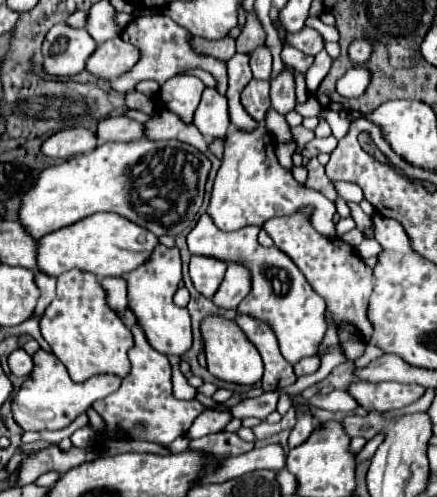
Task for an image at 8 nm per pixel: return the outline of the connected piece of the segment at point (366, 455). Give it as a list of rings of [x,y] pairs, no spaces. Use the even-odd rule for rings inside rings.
[[[379,432],[379,434],[375,434],[367,444],[365,444],[365,448],[357,454],[357,462],[363,462],[363,460],[369,460],[373,454],[375,454],[375,450],[379,448],[379,444],[385,440],[385,434],[383,432]]]

